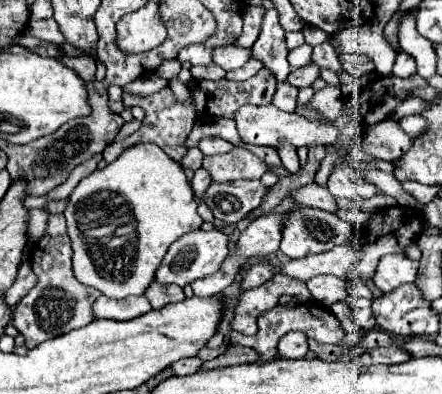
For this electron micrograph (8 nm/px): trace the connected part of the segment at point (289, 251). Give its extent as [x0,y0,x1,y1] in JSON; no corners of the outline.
[279,207,353,259]

